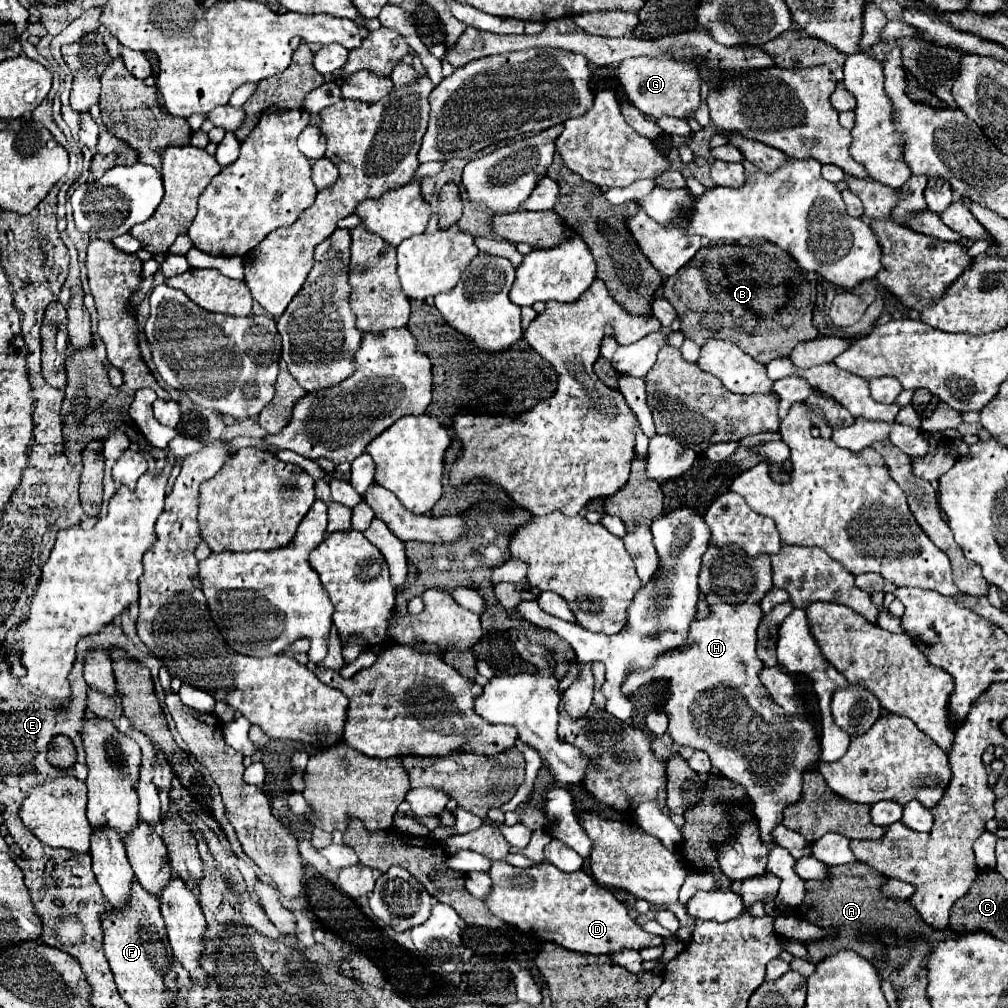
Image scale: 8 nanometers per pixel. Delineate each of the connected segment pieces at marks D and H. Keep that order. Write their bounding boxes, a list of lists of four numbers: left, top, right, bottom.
[[483,860,665,954],[623,546,821,910]]

